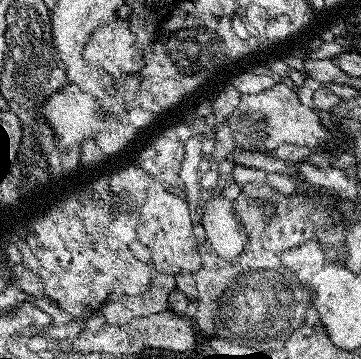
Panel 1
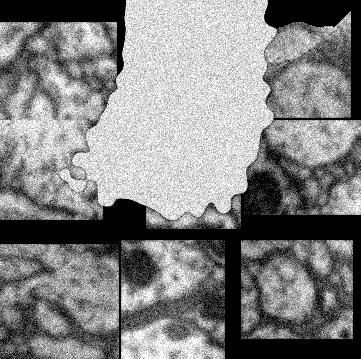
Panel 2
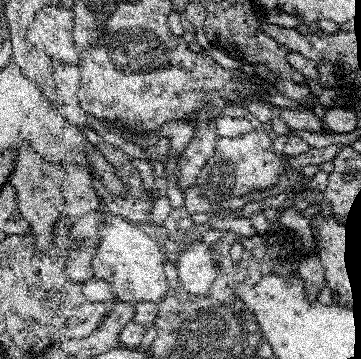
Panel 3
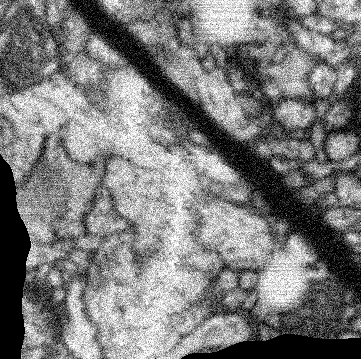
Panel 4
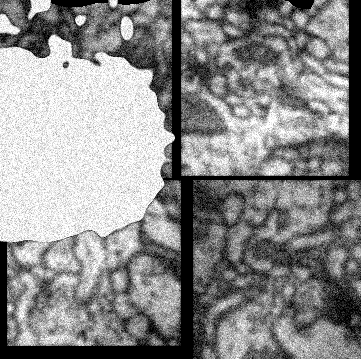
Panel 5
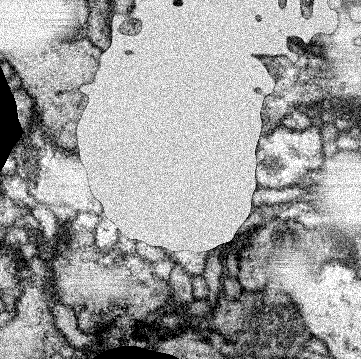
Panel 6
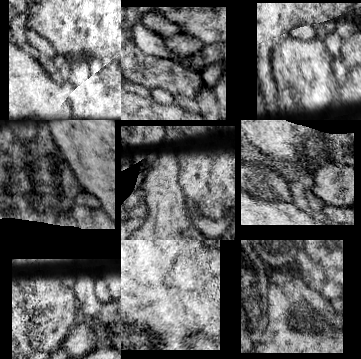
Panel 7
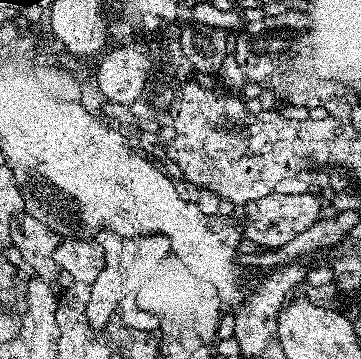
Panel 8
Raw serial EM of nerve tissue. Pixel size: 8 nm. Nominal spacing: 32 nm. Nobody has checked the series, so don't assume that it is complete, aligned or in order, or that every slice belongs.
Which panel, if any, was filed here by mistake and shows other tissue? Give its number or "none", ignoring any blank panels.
2

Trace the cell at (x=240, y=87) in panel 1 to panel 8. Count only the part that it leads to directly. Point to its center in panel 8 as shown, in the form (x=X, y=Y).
(x=292, y=186)

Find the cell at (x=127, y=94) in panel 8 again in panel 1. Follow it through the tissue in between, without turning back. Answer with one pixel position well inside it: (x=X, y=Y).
(x=112, y=47)

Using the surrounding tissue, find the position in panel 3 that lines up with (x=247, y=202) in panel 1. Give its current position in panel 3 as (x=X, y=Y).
(x=220, y=245)

